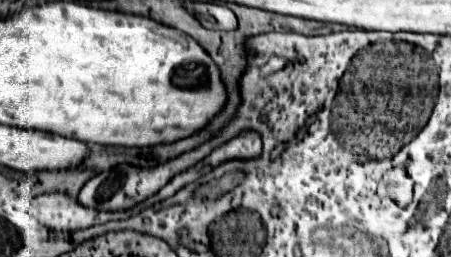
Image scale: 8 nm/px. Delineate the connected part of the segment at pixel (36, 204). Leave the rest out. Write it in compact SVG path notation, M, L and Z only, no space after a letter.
M62 193L40 195L32 199L30 213L52 231L78 231L94 225L102 225L108 221L108 213L98 213L94 209L86 209L78 205L76 199L70 199Z

